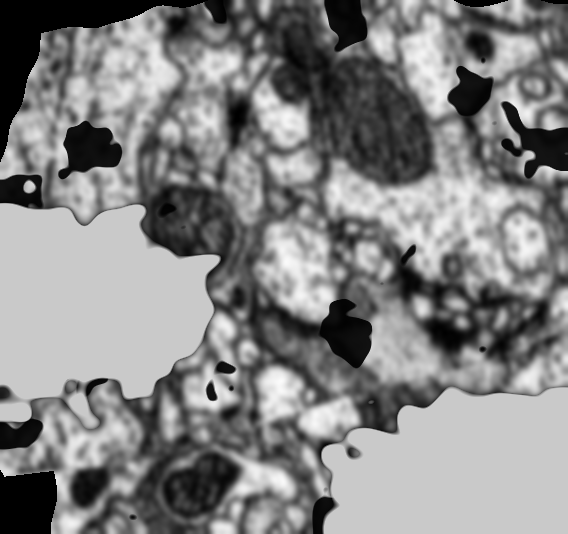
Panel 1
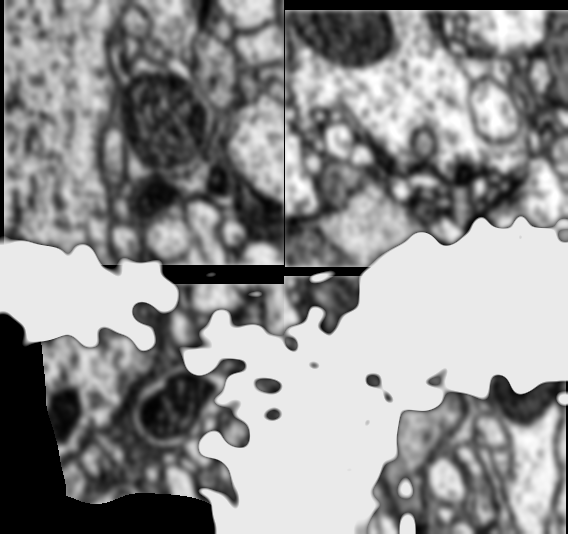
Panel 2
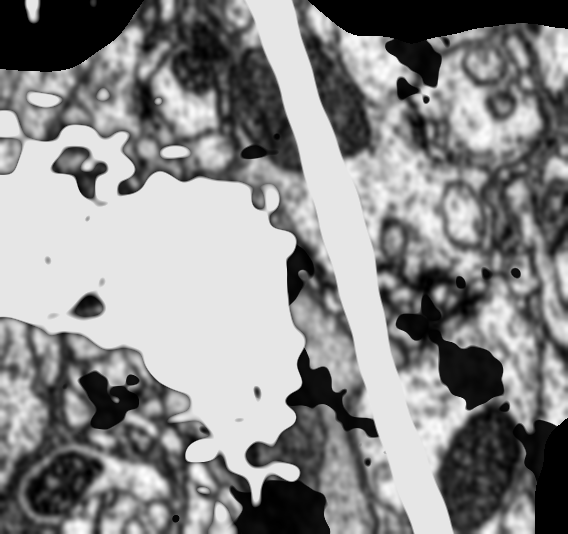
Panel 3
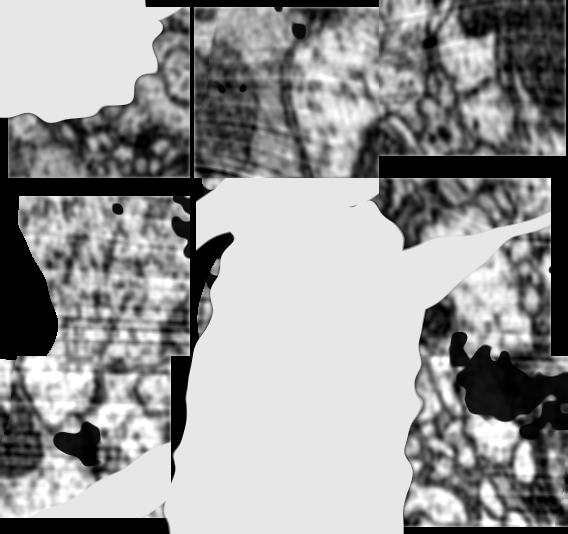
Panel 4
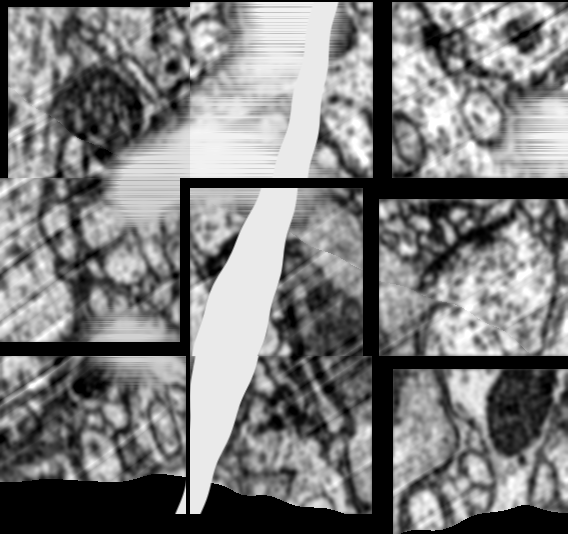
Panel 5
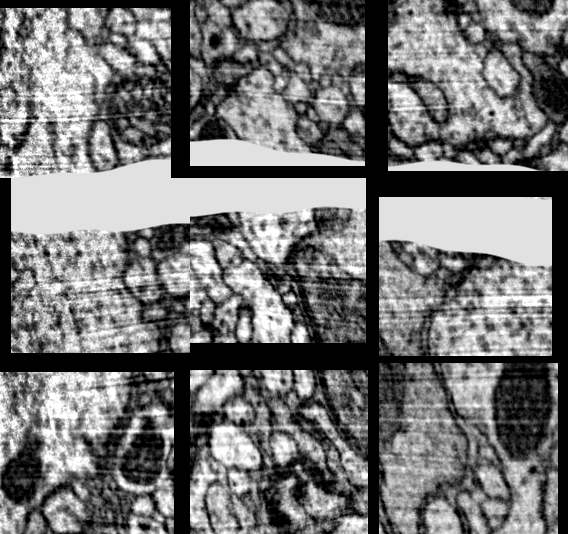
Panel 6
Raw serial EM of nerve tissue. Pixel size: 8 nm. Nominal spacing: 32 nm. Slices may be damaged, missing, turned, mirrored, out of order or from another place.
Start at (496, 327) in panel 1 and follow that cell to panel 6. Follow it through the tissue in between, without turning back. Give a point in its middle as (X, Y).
(501, 146)

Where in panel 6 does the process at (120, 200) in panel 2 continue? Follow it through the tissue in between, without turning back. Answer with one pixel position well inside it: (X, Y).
(141, 246)

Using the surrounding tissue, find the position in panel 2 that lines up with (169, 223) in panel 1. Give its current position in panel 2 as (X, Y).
(142, 112)

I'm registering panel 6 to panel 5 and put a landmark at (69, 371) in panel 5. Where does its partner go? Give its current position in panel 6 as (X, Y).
(113, 453)

